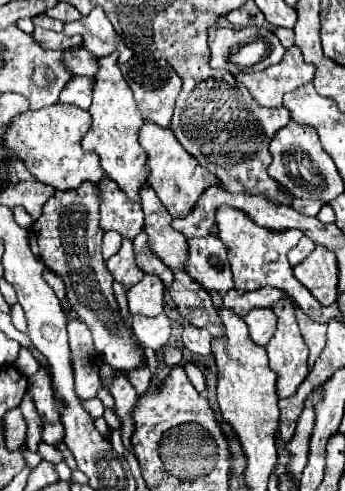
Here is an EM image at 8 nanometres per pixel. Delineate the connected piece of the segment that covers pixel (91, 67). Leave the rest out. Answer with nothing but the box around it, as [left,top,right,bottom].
[64,49,98,77]

